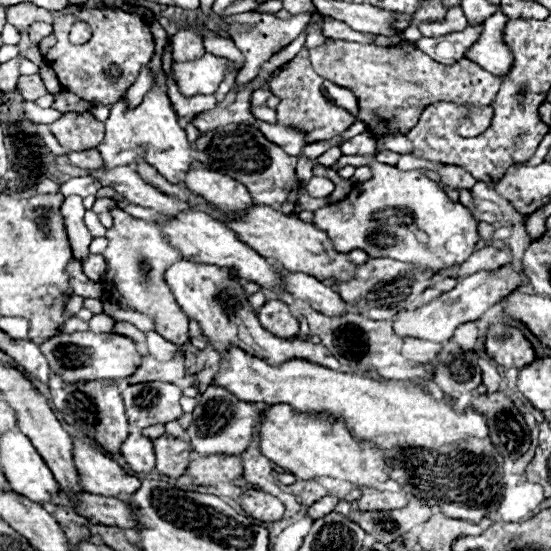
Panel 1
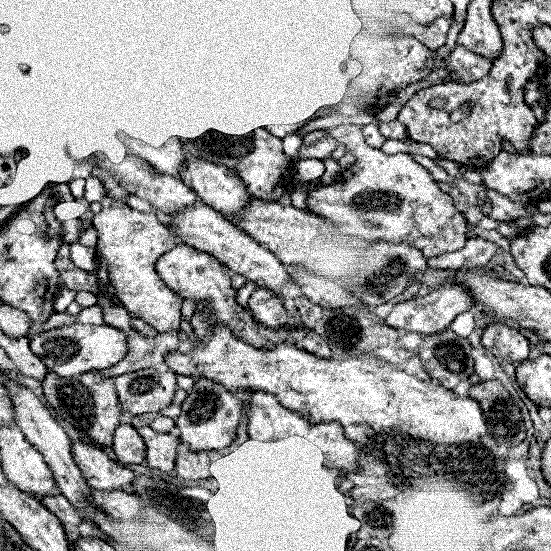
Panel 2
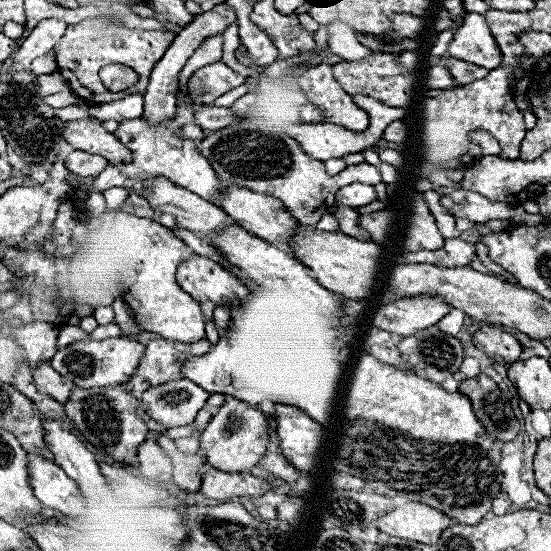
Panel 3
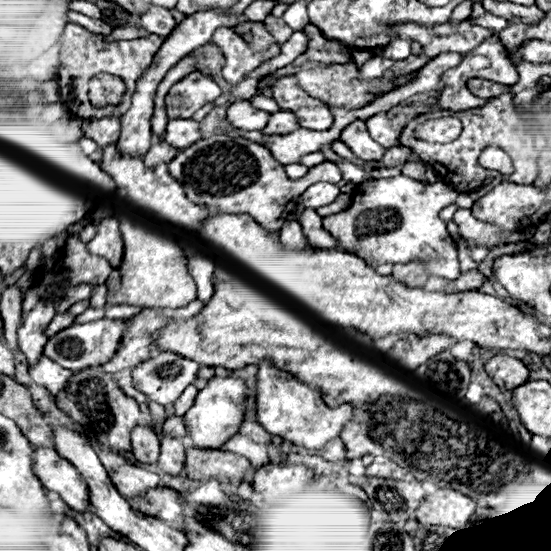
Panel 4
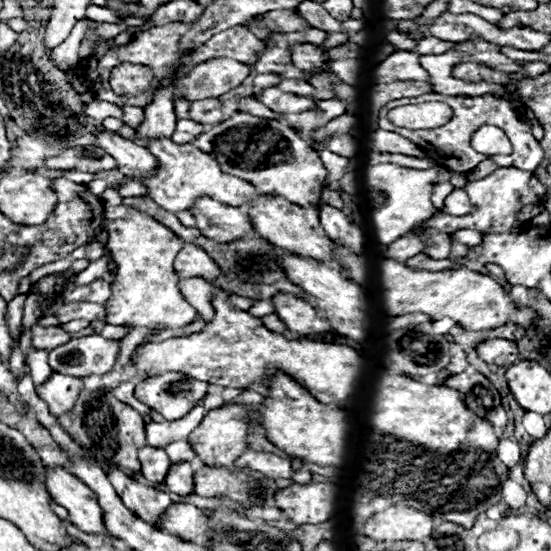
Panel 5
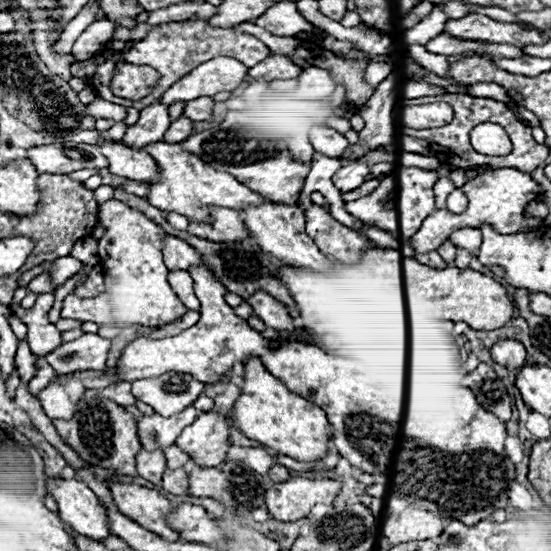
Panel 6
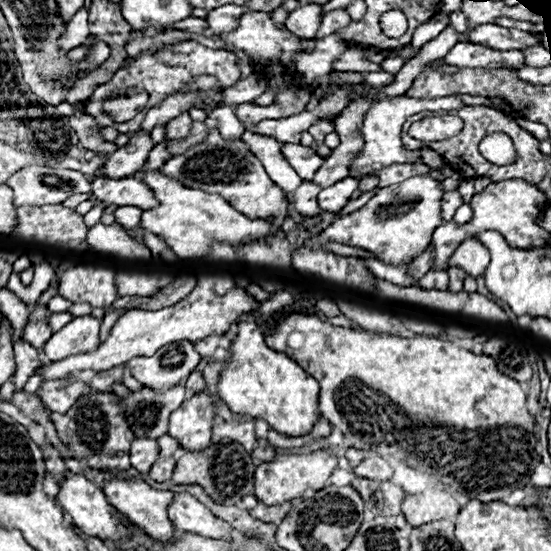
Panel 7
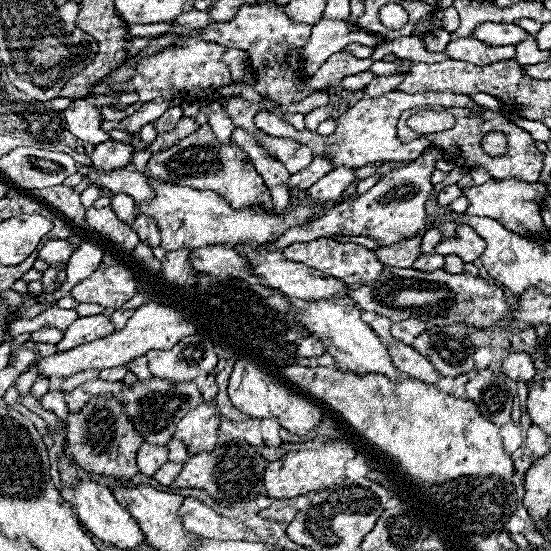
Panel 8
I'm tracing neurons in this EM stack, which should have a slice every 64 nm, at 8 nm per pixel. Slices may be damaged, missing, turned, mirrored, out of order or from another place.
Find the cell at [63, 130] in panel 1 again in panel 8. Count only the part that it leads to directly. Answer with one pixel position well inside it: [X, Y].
[120, 182]

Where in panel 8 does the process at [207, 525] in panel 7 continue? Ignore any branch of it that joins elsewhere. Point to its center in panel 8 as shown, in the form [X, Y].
[200, 519]

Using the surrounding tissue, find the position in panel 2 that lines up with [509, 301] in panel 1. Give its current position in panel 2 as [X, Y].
[503, 294]

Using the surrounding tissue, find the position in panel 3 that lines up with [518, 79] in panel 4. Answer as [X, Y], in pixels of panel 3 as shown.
[506, 63]

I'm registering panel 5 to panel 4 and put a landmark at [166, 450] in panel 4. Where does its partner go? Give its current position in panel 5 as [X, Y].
[175, 466]

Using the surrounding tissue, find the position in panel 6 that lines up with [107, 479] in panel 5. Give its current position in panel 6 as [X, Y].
[101, 478]

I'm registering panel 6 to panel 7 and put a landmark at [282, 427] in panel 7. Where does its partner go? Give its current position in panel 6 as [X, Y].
[291, 449]

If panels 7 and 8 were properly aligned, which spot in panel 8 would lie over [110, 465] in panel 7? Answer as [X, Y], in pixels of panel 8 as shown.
[118, 465]

